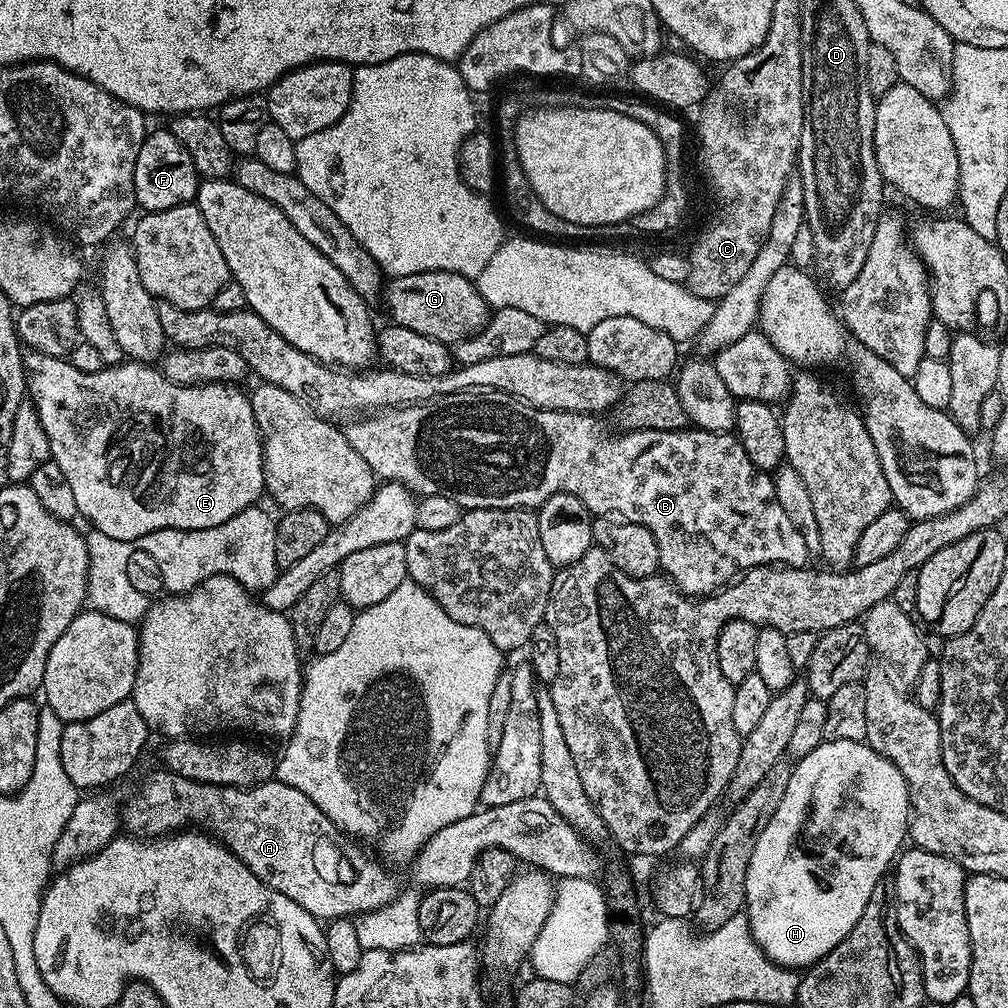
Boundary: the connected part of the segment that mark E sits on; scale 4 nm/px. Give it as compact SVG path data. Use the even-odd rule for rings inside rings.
M29 351L24 356L24 366L26 396L36 408L38 418L42 420L42 430L46 430L51 459L55 460L62 474L66 474L66 482L70 482L70 491L74 493L77 513L81 517L85 516L95 531L120 541L140 542L140 539L148 538L152 532L206 530L210 526L222 526L222 522L234 518L234 514L242 510L253 507L259 501L256 499L260 495L262 497L265 495L262 428L252 408L249 393L243 392L235 383L176 384L164 377L163 372L144 362L125 362L115 366L105 366L97 372L83 372L68 363L67 359L34 351Z

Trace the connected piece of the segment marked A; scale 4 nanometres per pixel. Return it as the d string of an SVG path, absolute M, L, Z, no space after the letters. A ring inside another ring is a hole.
M163 771L154 773L141 786L137 796L123 801L122 824L129 833L155 838L187 829L189 826L199 826L225 844L263 884L278 890L278 894L286 894L286 898L298 902L302 910L321 922L337 920L343 916L356 918L363 913L385 907L397 897L396 880L387 872L389 869L375 855L368 856L367 847L353 842L347 832L330 822L330 818L326 818L322 810L318 810L318 806L314 806L314 802L310 802L310 798L302 794L302 790L294 790L294 786L286 786L275 778L262 784L224 788L228 786L221 786L216 782L201 782L184 774L173 775L171 771Z

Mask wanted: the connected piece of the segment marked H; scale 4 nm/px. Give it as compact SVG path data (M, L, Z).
M824 740L795 761L782 803L755 833L754 850L746 866L743 907L760 949L776 965L793 970L807 969L834 950L862 918L874 886L882 883L884 871L893 867L909 832L908 783L871 743Z

